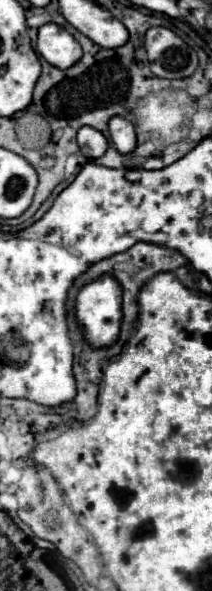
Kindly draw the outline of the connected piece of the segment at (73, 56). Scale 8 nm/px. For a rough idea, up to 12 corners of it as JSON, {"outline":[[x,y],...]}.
{"outline":[[56,23],[38,29],[36,49],[68,69],[82,57],[78,41]]}

